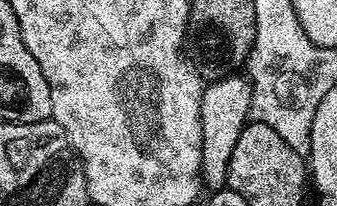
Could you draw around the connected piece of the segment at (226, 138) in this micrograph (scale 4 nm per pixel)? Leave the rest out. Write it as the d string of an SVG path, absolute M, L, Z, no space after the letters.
M232 74L217 82L208 83L201 93L200 118L203 126L203 160L201 174L204 185L211 190L222 189L226 185L227 164L230 163L232 149L239 140L245 123L249 120L250 92L252 85L241 74Z

